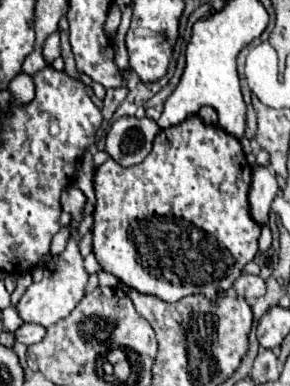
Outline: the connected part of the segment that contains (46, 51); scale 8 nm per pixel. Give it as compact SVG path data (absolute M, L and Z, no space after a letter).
M54 32L46 38L44 42L44 48L42 48L42 54L44 54L44 60L48 64L52 64L56 58L60 58L60 34Z

